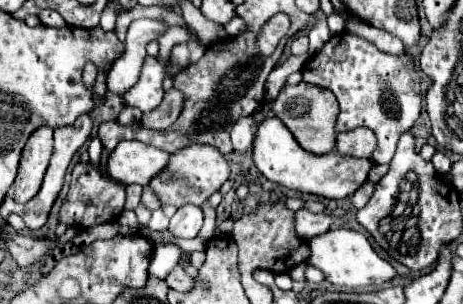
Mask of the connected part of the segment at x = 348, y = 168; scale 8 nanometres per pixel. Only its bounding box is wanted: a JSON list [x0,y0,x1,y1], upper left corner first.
[253,116,373,200]

